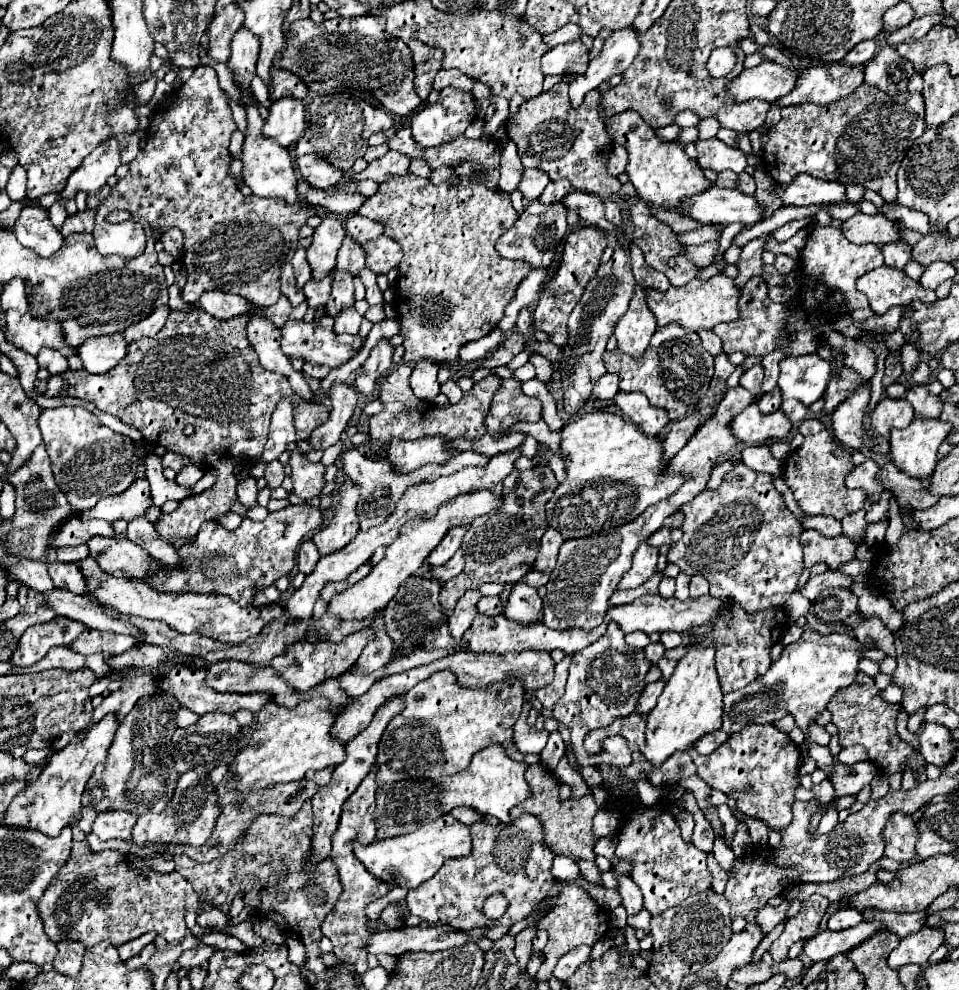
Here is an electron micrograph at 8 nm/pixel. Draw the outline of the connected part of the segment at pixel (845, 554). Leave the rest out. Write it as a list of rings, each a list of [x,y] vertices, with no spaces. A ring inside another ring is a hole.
[[[804,530],[800,536],[804,548],[804,566],[810,568],[824,562],[830,570],[838,570],[842,564],[856,560],[858,544],[848,536],[840,534],[836,538],[826,538],[818,530]]]

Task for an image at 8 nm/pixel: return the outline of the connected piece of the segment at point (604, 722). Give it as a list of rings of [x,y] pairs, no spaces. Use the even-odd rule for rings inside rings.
[[[612,622],[604,636],[600,636],[588,650],[580,650],[580,654],[574,654],[574,660],[570,664],[570,674],[566,682],[566,692],[564,696],[554,704],[552,716],[566,724],[570,730],[570,742],[572,750],[576,754],[576,760],[580,766],[598,766],[602,764],[600,756],[592,756],[584,750],[582,740],[584,736],[594,730],[608,726],[612,718],[618,716],[628,716],[634,712],[638,694],[646,686],[644,674],[650,670],[650,662],[646,656],[626,656],[630,650],[624,644],[624,632]],[[598,654],[624,654],[624,656],[598,656]]]

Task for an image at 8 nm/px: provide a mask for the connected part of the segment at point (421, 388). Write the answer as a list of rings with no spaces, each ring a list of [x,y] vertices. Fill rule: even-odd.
[[[420,362],[414,366],[410,376],[410,386],[420,400],[434,402],[434,398],[438,396],[440,392],[440,384],[436,382],[438,368],[440,366],[436,362]]]

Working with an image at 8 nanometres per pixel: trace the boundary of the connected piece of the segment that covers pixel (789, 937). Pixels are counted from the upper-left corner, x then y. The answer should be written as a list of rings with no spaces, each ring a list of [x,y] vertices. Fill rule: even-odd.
[[[814,894],[810,896],[806,902],[804,902],[804,908],[786,922],[784,926],[784,932],[780,934],[780,938],[772,944],[770,948],[770,956],[780,962],[780,960],[786,960],[786,954],[788,954],[788,948],[794,944],[794,942],[800,942],[800,940],[806,940],[810,938],[818,926],[820,926],[820,920],[822,916],[826,914],[830,902],[820,896],[820,894]]]

